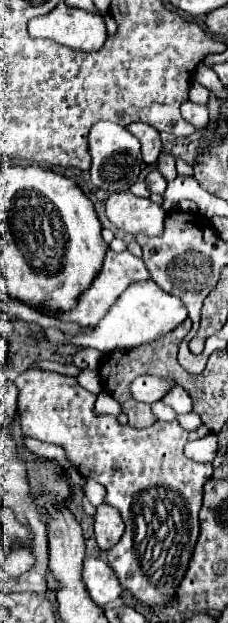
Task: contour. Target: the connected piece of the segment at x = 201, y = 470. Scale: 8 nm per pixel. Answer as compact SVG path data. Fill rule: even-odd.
M26 369L26 371L16 379L16 387L18 387L18 391L20 391L20 395L18 395L18 409L20 409L20 419L22 419L22 433L24 433L26 437L34 437L34 439L38 439L38 441L46 441L46 443L54 443L54 445L64 447L66 453L68 453L68 457L70 457L70 461L72 461L72 465L78 467L78 471L80 471L82 477L94 479L94 481L98 481L100 485L104 485L104 489L106 489L104 503L108 503L108 505L112 505L112 507L116 507L116 509L120 511L120 515L122 515L122 519L124 519L124 523L126 523L126 531L124 531L120 543L114 545L114 547L108 551L108 563L110 563L110 567L116 571L122 589L128 591L134 599L142 601L142 603L148 603L148 605L164 605L166 601L170 601L170 597L174 597L174 589L178 587L178 581L184 577L186 565L188 565L188 561L190 561L190 557L192 557L194 541L198 539L198 529L200 529L200 525L198 525L198 511L200 511L200 507L202 507L202 487L204 487L204 483L212 477L212 463L196 463L196 461L186 459L186 457L184 457L184 445L186 445L188 441L194 441L194 439L200 439L200 437L208 435L210 429L208 429L206 425L202 425L202 427L198 427L196 431L182 431L180 425L178 425L178 421L170 421L170 423L166 423L166 421L156 421L154 425L150 425L150 427L146 427L146 429L134 429L134 427L130 427L130 425L120 425L120 423L116 421L116 417L112 417L112 415L96 417L96 415L94 415L94 401L96 401L96 395L90 393L90 391L86 391L86 389L82 389L82 387L76 383L76 377L64 377L64 375L56 375L56 373L48 373L48 371L40 371L40 369Z

